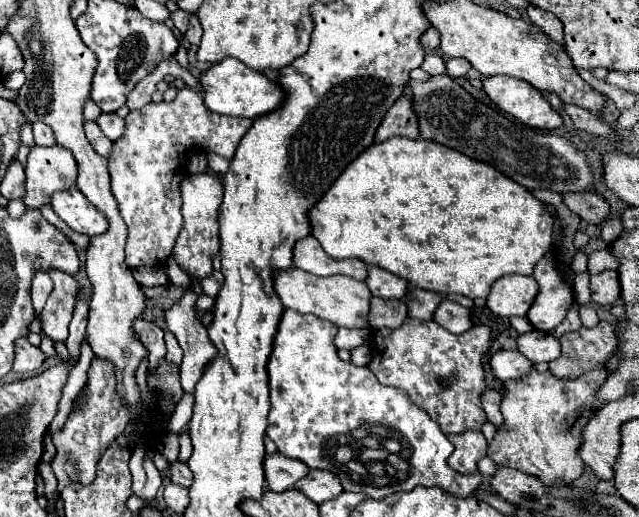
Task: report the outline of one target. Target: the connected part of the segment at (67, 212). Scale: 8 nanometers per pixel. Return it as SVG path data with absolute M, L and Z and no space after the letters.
M69 187L51 197L51 207L73 231L83 235L101 235L107 231L107 219L95 211L95 207L83 197L77 187Z

